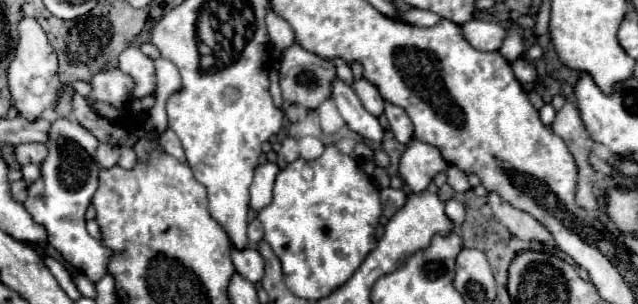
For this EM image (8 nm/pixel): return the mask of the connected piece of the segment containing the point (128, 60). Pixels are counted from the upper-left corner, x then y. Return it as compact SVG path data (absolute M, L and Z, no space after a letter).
M127 47L119 55L119 67L137 79L137 91L133 91L135 97L145 97L155 91L155 65L139 47Z

